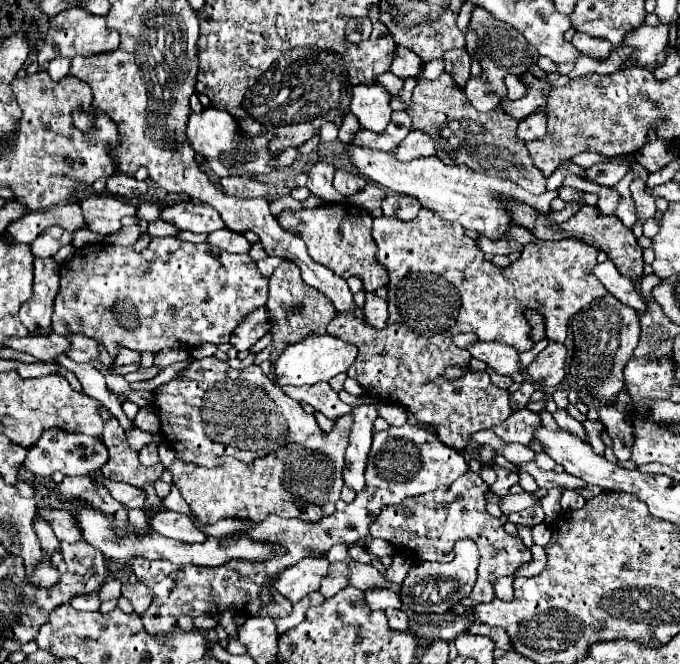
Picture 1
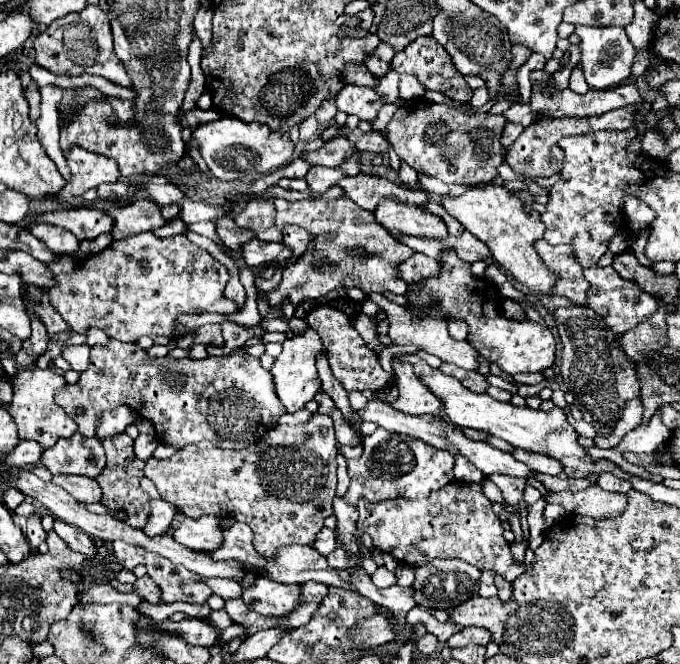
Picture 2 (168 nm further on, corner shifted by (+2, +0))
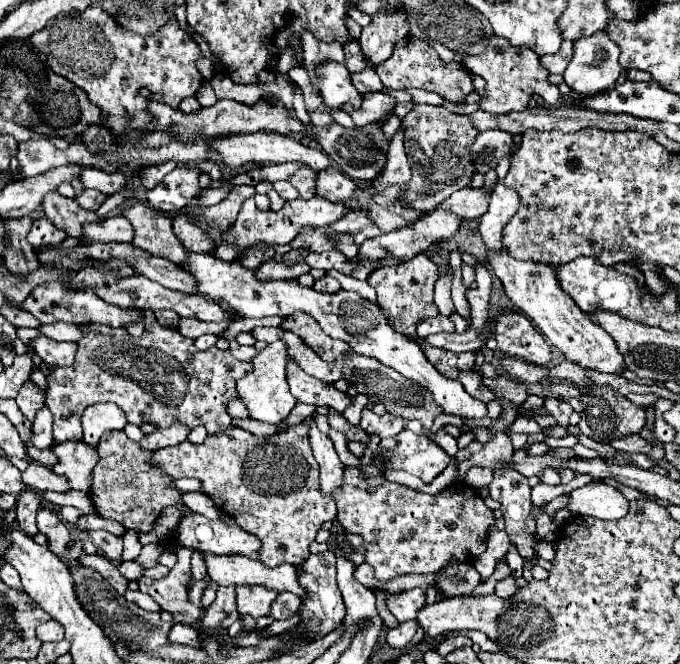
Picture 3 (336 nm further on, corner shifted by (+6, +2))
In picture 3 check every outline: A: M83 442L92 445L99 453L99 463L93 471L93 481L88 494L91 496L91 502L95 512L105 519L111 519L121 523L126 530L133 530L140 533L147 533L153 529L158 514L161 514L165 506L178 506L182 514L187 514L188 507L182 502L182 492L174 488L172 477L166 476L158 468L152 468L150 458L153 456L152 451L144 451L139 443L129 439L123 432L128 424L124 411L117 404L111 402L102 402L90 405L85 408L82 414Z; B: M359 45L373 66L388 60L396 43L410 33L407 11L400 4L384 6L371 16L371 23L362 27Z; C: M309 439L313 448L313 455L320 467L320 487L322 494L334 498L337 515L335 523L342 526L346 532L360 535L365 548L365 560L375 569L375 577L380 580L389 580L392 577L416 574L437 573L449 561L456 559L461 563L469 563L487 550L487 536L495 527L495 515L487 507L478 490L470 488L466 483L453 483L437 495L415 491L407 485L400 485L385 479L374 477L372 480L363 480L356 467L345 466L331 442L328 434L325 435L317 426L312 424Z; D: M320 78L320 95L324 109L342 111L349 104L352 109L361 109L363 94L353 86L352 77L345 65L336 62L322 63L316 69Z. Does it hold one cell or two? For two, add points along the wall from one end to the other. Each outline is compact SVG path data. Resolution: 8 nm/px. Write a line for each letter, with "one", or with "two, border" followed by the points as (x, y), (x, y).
A: two, border (122, 430), (107, 430), (99, 438), (96, 448)
B: one
C: two, border (346, 466), (343, 470), (343, 484), (333, 492), (334, 497)
D: one

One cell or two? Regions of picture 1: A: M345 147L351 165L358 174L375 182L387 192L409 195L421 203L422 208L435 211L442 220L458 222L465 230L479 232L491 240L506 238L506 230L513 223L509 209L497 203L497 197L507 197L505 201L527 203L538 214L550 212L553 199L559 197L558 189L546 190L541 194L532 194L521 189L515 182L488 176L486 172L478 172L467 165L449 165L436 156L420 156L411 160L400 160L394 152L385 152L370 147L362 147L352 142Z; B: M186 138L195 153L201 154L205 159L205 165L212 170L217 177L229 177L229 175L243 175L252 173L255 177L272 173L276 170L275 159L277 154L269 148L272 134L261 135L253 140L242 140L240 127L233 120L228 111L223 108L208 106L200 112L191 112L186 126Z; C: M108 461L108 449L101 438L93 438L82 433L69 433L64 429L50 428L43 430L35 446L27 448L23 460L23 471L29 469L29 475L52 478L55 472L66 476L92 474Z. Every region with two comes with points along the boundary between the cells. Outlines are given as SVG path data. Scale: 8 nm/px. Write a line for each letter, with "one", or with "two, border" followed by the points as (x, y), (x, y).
A: one
B: one
C: one

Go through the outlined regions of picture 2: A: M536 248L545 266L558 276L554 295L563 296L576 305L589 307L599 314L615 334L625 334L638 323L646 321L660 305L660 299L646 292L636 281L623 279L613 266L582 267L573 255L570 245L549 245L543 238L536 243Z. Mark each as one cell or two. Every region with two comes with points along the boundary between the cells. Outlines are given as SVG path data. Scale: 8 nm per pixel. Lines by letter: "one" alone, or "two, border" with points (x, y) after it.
A: two, border (584, 268), (583, 276), (589, 284), (585, 293), (586, 305)

